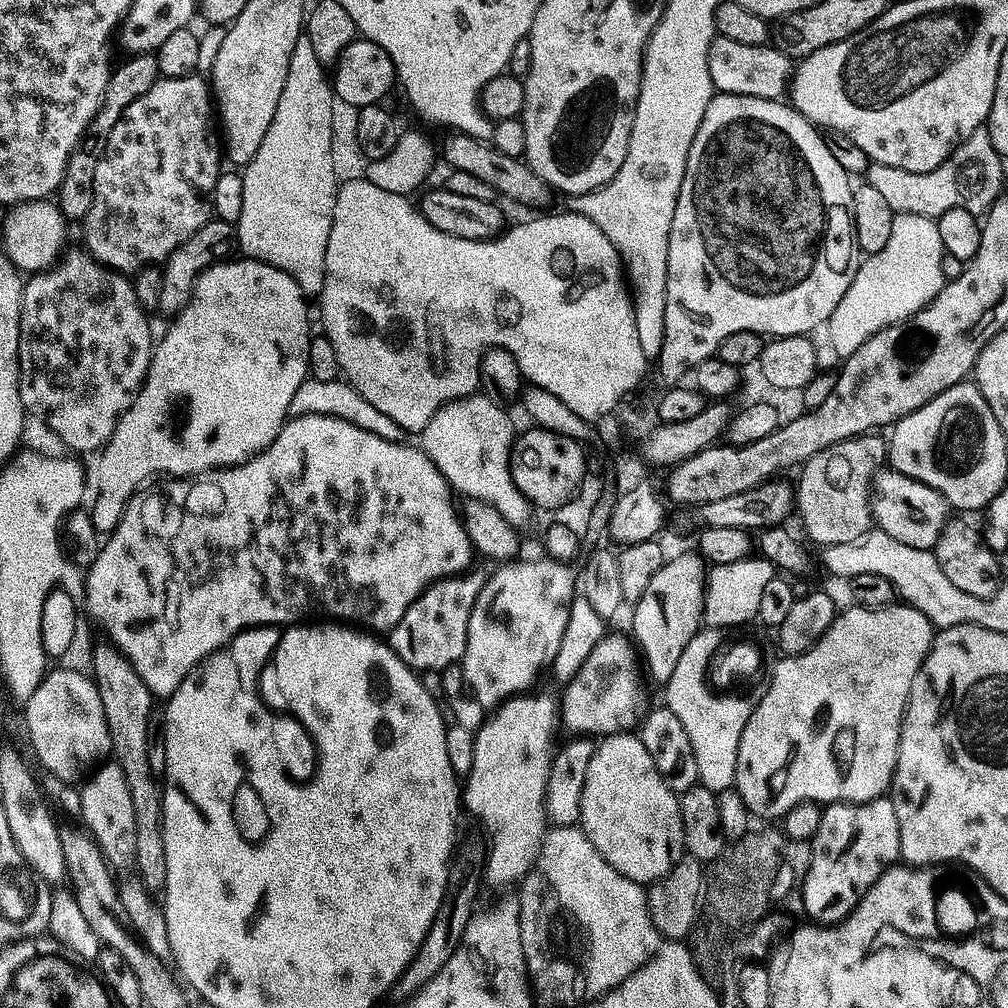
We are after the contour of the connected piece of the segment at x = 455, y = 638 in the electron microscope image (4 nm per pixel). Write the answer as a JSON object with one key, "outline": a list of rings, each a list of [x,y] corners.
{"outline":[[[476,571],[431,584],[416,599],[414,606],[406,610],[406,618],[402,618],[402,622],[398,622],[396,629],[390,633],[390,647],[409,668],[420,674],[440,674],[444,668],[463,661],[470,634],[470,614],[474,614],[474,606],[488,581],[485,573]]]}

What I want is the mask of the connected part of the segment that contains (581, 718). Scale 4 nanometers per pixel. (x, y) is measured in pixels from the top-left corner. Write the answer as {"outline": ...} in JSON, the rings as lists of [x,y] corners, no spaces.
{"outline":[[[608,634],[602,642],[598,643],[597,649],[590,654],[578,676],[570,681],[563,689],[564,700],[559,701],[560,705],[560,724],[576,738],[607,738],[628,734],[641,723],[645,715],[644,700],[636,696],[636,660],[638,664],[638,648],[624,636],[614,636]]]}

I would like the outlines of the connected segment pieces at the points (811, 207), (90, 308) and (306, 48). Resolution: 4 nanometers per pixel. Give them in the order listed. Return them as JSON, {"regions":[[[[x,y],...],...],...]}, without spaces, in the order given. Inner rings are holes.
{"regions":[[[[713,95],[710,106],[706,110],[706,118],[700,127],[700,137],[694,138],[694,146],[690,150],[690,158],[688,159],[688,169],[686,170],[686,178],[684,185],[680,191],[680,201],[676,207],[676,217],[674,218],[674,226],[670,234],[670,246],[668,247],[668,276],[667,276],[667,298],[666,306],[664,307],[664,346],[662,349],[662,361],[664,360],[664,372],[668,376],[676,376],[683,370],[687,364],[696,364],[703,356],[715,357],[720,351],[720,346],[732,335],[742,334],[743,332],[753,332],[763,338],[781,338],[791,336],[805,336],[814,334],[825,327],[828,321],[832,319],[834,310],[838,310],[838,306],[842,302],[842,298],[846,298],[846,294],[850,290],[850,286],[854,282],[858,271],[858,255],[856,226],[853,223],[853,206],[852,197],[854,195],[854,183],[850,177],[849,169],[844,168],[836,157],[833,145],[827,144],[824,141],[825,133],[817,128],[815,124],[811,124],[809,120],[800,112],[797,112],[791,103],[781,102],[777,100],[764,100],[761,97],[748,97],[748,96],[734,96],[734,95]],[[707,139],[712,140],[708,144],[708,149],[704,152],[704,143]]],[[[83,255],[70,257],[61,268],[49,267],[48,271],[33,275],[25,283],[24,297],[20,303],[20,393],[25,413],[32,415],[33,412],[38,419],[45,420],[49,430],[66,447],[73,448],[76,452],[99,453],[108,447],[109,440],[116,432],[116,425],[120,423],[120,417],[131,408],[148,379],[148,371],[152,369],[154,339],[152,340],[152,328],[148,325],[149,313],[140,307],[133,281],[127,275],[97,264],[91,255]]],[[[301,38],[294,50],[294,58],[290,66],[290,74],[286,78],[286,90],[282,90],[282,102],[278,102],[278,114],[274,114],[274,122],[270,126],[270,134],[266,134],[266,142],[262,142],[262,150],[254,158],[254,162],[248,165],[244,176],[244,205],[242,206],[242,218],[238,225],[238,240],[240,236],[240,248],[245,257],[256,260],[259,264],[269,264],[271,268],[280,268],[304,291],[305,297],[319,298],[324,292],[328,271],[326,270],[326,250],[330,242],[330,230],[334,222],[334,210],[336,209],[336,156],[332,153],[332,102],[334,103],[333,85],[330,83],[329,73],[325,65],[321,64],[318,54],[314,54],[314,46],[306,38]]]]}

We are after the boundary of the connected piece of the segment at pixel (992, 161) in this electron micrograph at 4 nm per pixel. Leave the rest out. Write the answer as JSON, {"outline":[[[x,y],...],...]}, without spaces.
{"outline":[[[983,127],[969,140],[965,140],[938,170],[930,174],[914,174],[904,168],[876,166],[873,167],[870,184],[884,195],[896,214],[939,218],[950,210],[961,207],[980,218],[992,209],[993,202],[1005,191],[1004,164],[998,150],[994,150],[994,142],[987,127]]]}

